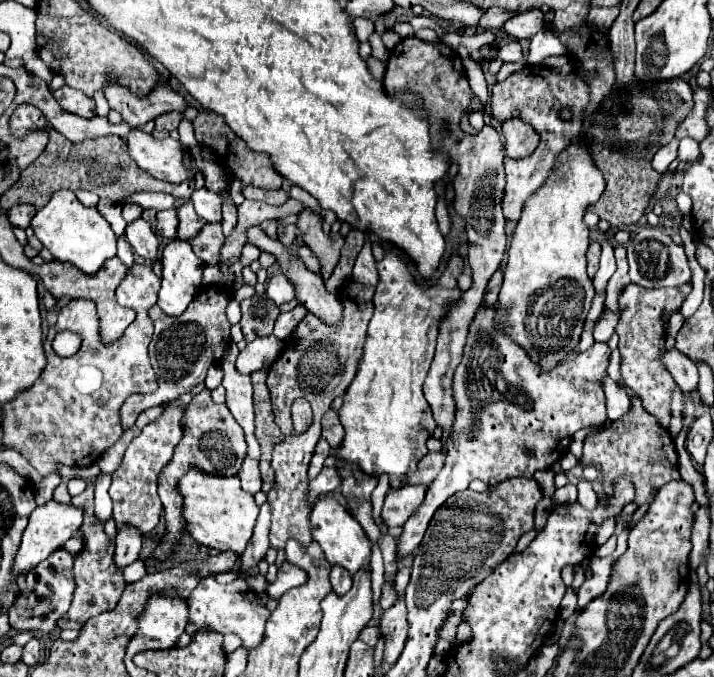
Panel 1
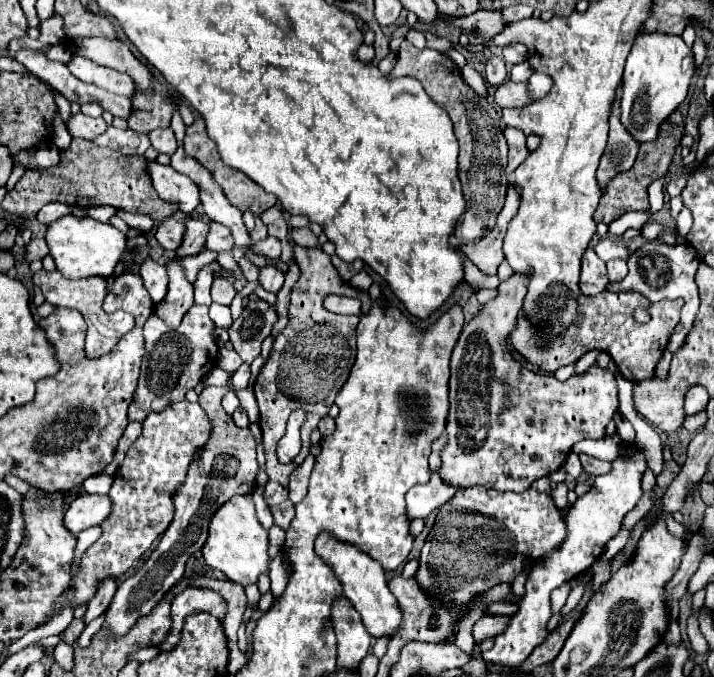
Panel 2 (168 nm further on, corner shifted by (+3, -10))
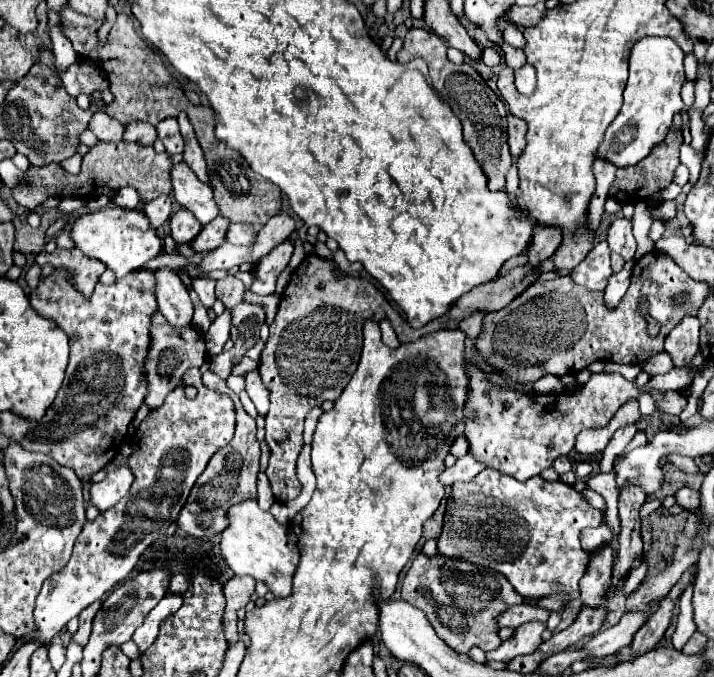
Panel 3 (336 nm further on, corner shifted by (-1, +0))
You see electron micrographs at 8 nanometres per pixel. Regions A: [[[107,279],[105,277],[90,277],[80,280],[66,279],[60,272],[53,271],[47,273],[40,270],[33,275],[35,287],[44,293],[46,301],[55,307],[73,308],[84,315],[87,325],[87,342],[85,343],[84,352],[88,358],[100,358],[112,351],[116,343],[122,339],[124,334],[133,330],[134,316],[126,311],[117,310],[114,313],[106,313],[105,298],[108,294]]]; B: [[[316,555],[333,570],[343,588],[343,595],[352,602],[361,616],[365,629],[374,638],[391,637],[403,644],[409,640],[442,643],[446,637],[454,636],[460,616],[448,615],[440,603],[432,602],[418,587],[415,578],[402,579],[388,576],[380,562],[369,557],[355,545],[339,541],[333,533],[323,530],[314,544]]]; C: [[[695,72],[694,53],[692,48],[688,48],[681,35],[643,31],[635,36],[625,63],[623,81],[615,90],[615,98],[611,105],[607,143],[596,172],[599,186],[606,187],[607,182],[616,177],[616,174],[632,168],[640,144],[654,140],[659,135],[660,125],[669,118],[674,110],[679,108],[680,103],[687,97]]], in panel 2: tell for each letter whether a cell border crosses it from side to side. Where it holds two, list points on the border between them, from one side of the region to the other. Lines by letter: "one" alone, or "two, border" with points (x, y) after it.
A: one
B: two, border (388, 577), (386, 581), (387, 586), (395, 597), (400, 610), (400, 621), (392, 637)
C: two, border (622, 82), (620, 91), (621, 124), (639, 144)

